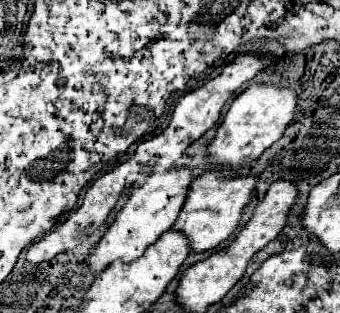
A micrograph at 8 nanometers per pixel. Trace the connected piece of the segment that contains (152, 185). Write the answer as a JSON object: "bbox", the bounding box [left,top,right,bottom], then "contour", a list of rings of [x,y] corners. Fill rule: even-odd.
{"bbox":[85,168,193,276],"contour":[[[173,168],[169,172],[149,176],[143,182],[143,186],[135,188],[127,204],[117,212],[113,224],[107,228],[107,232],[101,236],[97,246],[85,258],[89,270],[97,276],[105,268],[109,268],[115,260],[121,262],[137,260],[163,232],[171,230],[171,226],[179,216],[181,204],[185,204],[185,192],[189,190],[191,182],[193,182],[193,172],[189,168]]]}

